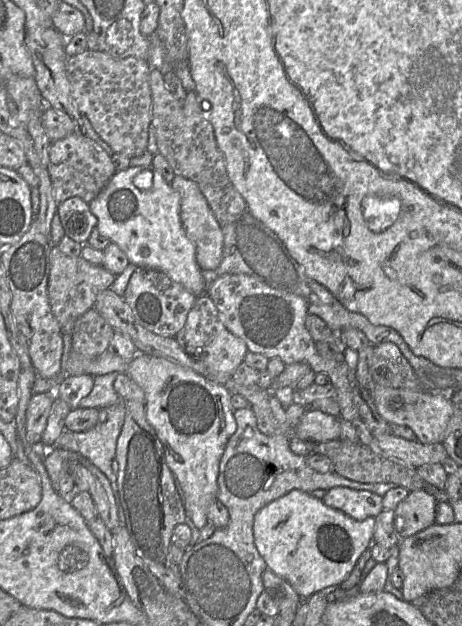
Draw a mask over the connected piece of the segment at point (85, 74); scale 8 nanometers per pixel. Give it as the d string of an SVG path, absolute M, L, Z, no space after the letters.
M88 49L67 61L67 77L80 114L89 119L96 133L115 153L128 158L147 151L152 120L150 71L146 60L135 57L117 59L105 52Z

